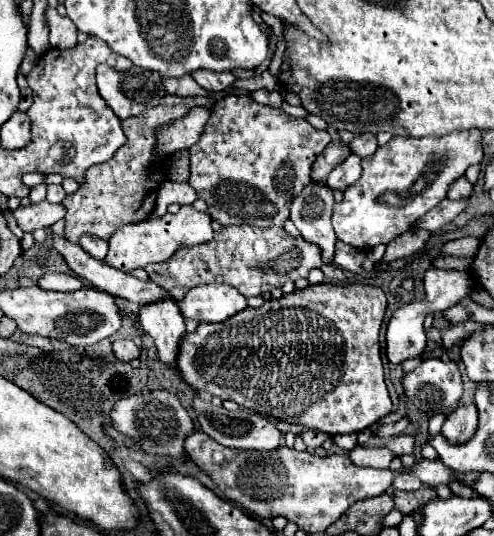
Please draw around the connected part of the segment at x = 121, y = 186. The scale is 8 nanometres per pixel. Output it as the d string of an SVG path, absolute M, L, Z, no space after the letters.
M166 94L164 100L156 108L150 108L148 112L142 112L140 116L122 120L122 130L126 136L130 136L130 140L114 154L112 160L90 168L86 172L88 176L86 176L84 186L62 200L62 206L66 208L66 216L64 216L66 240L78 244L82 234L96 234L108 240L122 226L138 224L146 220L156 208L156 196L158 196L160 186L166 182L166 162L156 160L154 156L156 128L186 116L192 108L212 110L214 102L216 100L210 96L180 98L180 96Z

